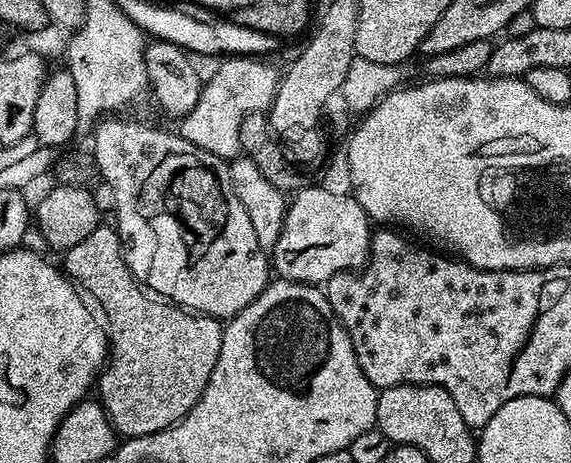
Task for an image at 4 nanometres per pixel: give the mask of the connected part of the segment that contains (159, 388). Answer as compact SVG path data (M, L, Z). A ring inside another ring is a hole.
M115 226L96 227L94 233L63 252L62 259L64 274L81 288L88 287L87 294L92 294L104 310L110 350L106 366L98 376L98 402L104 407L113 429L121 436L133 439L164 431L178 423L194 409L210 381L210 373L214 373L224 336L221 320L185 311L183 307L149 294L130 273L124 260L124 246L120 244L120 232Z

